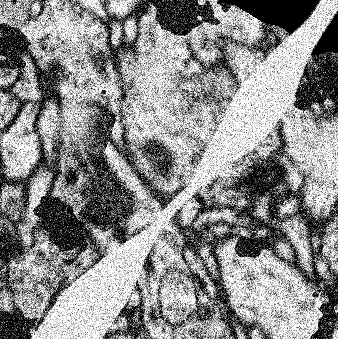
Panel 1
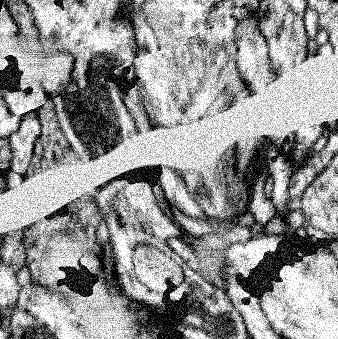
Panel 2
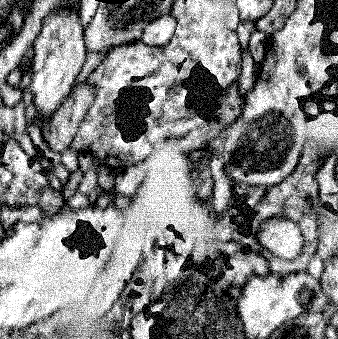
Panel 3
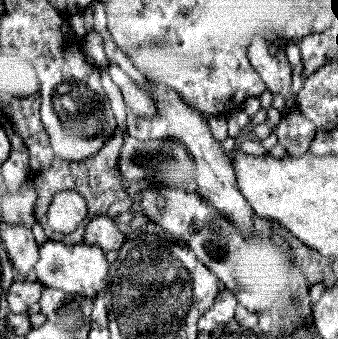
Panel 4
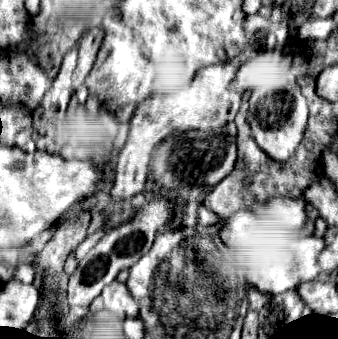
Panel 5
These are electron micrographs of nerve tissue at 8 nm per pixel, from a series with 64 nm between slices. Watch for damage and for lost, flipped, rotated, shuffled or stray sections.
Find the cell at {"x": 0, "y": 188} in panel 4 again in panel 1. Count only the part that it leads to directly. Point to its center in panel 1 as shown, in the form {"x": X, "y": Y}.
{"x": 9, "y": 200}

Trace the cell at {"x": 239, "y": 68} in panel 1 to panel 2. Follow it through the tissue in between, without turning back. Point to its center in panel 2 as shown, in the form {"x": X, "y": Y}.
{"x": 251, "y": 55}

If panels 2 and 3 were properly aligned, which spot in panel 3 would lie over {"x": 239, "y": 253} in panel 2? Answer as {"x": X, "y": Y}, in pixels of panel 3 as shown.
{"x": 117, "y": 216}

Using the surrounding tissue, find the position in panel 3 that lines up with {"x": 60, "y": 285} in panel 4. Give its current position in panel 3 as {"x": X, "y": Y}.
{"x": 304, "y": 313}

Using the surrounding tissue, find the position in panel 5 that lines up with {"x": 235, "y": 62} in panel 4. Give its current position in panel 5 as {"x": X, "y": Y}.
{"x": 122, "y": 44}

